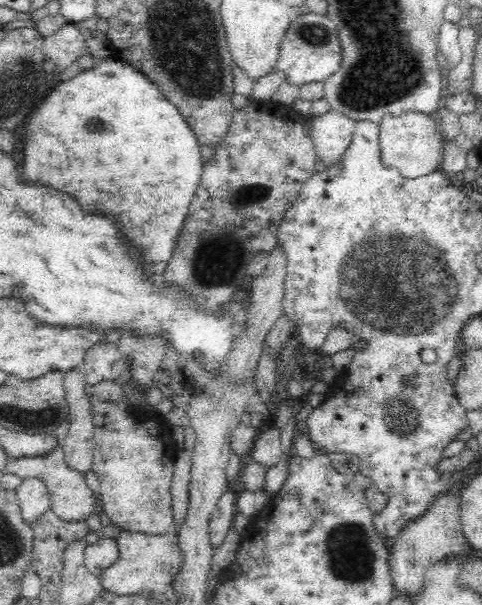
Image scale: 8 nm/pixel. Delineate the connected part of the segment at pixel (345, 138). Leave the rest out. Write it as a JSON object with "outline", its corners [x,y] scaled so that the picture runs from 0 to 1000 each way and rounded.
{"outline":[[[674,183],[649,192],[643,223],[660,264],[680,276],[712,261],[728,238],[737,200],[695,183]]]}

